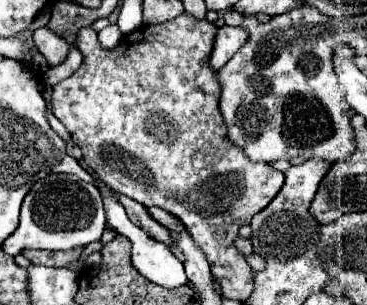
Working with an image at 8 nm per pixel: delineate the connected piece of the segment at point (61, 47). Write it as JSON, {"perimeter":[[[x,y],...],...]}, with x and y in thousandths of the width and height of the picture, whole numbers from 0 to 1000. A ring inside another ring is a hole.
{"perimeter":[[[128,92],[95,98],[90,131],[95,131],[95,151],[106,157],[106,170],[134,203],[134,216],[161,216],[188,177],[188,144],[172,125],[144,125],[144,111],[128,105]]]}

